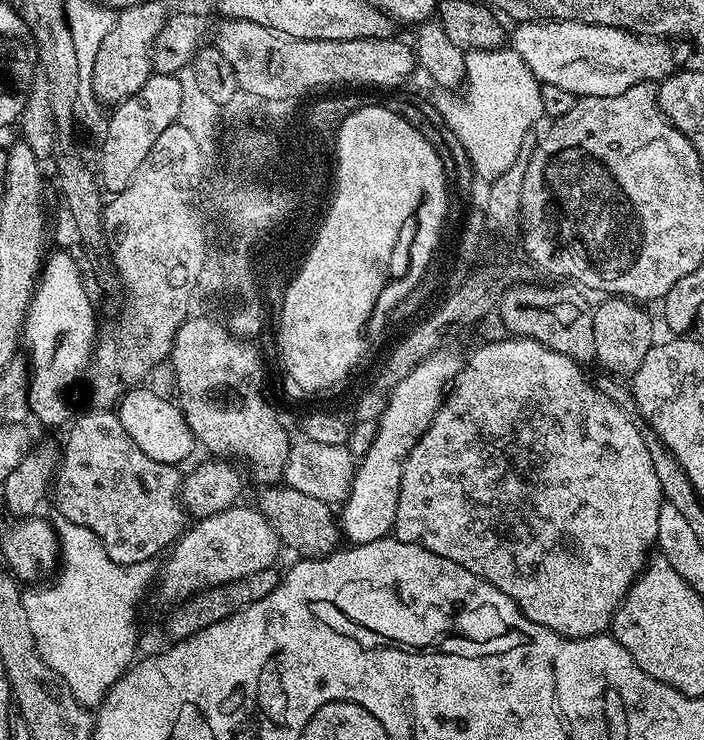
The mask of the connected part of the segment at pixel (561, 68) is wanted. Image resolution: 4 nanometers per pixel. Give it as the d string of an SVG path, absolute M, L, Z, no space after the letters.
M526 20L510 32L510 47L541 84L562 86L578 98L613 96L641 82L659 82L677 67L667 39L637 36L625 28L577 20Z

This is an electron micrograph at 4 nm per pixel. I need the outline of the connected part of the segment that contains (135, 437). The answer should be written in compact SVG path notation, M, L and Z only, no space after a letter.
M141 386L127 392L116 407L119 421L131 440L148 458L156 462L181 465L196 447L196 439L181 414L179 405Z

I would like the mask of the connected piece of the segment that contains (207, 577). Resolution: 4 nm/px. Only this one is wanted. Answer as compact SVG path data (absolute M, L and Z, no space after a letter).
M233 506L222 510L218 514L199 517L193 523L196 525L193 528L191 525L171 545L170 551L167 553L167 556L169 555L168 561L165 562L164 568L162 564L158 572L158 588L160 584L162 599L172 600L171 602L183 602L207 589L222 588L225 584L234 582L238 578L256 574L258 570L266 570L277 563L275 561L276 555L282 552L282 545L274 526L270 526L270 522L261 514L259 508L255 506L240 507Z

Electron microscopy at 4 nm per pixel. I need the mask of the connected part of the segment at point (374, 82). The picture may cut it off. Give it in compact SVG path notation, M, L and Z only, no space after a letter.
M224 18L219 21L220 29L216 32L214 39L222 57L230 62L234 75L237 78L237 86L242 91L250 91L258 94L259 97L268 96L282 97L292 96L293 93L303 93L311 97L313 92L319 88L324 90L364 90L360 88L396 88L408 80L412 71L417 71L416 54L411 43L403 44L397 38L386 40L353 40L346 44L322 44L319 40L313 40L307 44L305 40L293 40L290 34L282 34L282 30L270 30L266 26L258 26L258 22L246 22L245 20L234 20Z

